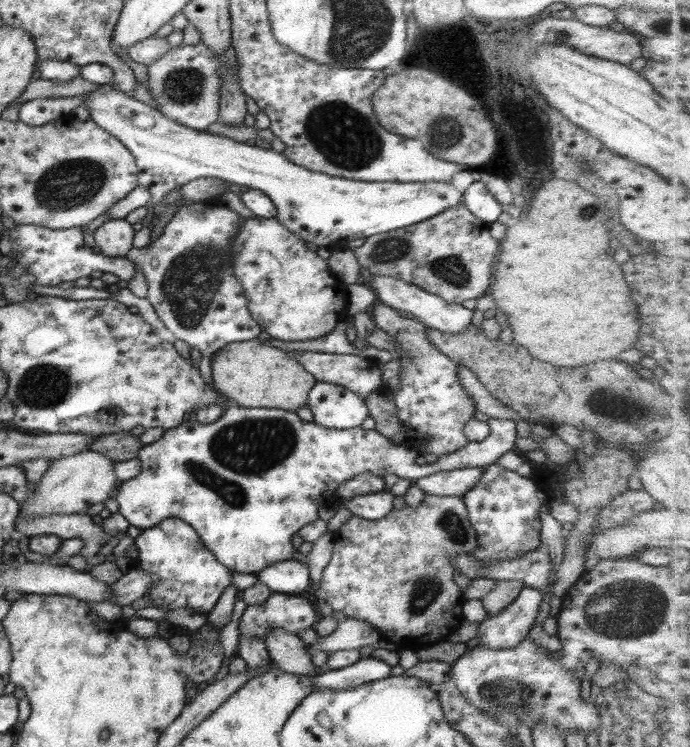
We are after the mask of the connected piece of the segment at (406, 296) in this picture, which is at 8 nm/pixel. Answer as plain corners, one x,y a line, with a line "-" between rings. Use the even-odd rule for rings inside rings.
371,275
371,282
365,286
372,290
375,300
379,300
379,302
394,308
396,311
401,310
401,312
411,314
429,328
441,332
456,333
470,323
473,310
464,308
459,304
445,302
433,294
421,291
417,286
403,282
403,280
395,280
389,276

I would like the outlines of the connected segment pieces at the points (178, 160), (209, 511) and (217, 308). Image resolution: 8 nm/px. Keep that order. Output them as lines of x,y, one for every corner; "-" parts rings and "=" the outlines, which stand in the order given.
110,84
101,85
83,95
82,104
85,110
89,111
88,119
121,142
133,155
138,170
137,184
150,190
151,206
160,203
171,189
183,186
189,180
216,178
229,184
261,191
273,203
276,210
274,218
284,229
296,234
305,244
311,243
317,247
332,249
344,241
367,239
374,234
417,224
427,218
433,218
435,214
441,214
443,210
461,201
461,193
447,182
361,182
313,172
289,162
283,154
277,153
272,148
262,149
252,142
237,142
227,137
181,126
165,118
165,115
157,109
133,99
130,94
118,92
=
233,404
233,406
227,406
223,410
223,414
211,424
199,424
197,421
191,422
186,418
179,426
164,431
159,440
151,444
142,445
137,455
137,459
139,459
141,465
139,474
134,476
133,479
119,482
112,496
117,501
119,514
127,520
129,525
135,526
139,531
151,528
167,518
178,518
186,522
191,528
194,528
196,535
205,545
205,548
207,548
212,556
217,559
217,562
220,562
225,568
233,572
238,572
239,574
252,574
257,576
266,566
274,564
274,561
291,560
294,558
298,550
291,545
293,534
305,523
317,519
317,509
315,506
327,506
332,500
331,494
342,482
345,482
345,480
349,478
365,472
370,472
375,476
383,476
384,474
391,473
399,478
408,478
411,481
418,478
425,478
435,472
487,466
495,463
495,460
497,460
501,454
505,454
508,450
515,449
513,440
516,438
516,422
513,421
512,417
489,416
486,423
489,427
489,434
487,434
481,442
470,443
468,446
458,448
449,454
442,454
442,457
437,457
434,463
416,465
413,463
413,460
415,460
415,457
419,454
412,444
391,442
391,439
383,436
375,429
364,430
363,428
355,427
352,429
337,430
325,428
313,421
302,421
294,412
274,408
243,408
=
186,201
171,216
169,223
161,232
161,237
151,247
140,250
131,248
125,254
125,259
139,266
143,272
143,278
147,282
146,298
165,328
177,340
184,342
189,349
195,349
201,355
197,368
205,384
211,386
210,359
212,356
232,342
255,339
262,331
247,310
247,299
243,295
239,280
233,276
231,256
227,252
229,243
239,231
239,223
241,223
241,216
233,212
229,204
213,206
208,201

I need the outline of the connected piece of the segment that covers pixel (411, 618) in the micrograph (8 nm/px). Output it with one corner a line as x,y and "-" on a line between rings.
424,495
423,500
417,506
410,507
406,505
404,508
390,510
383,518
377,520
365,520
353,515
345,524
342,524
336,531
333,531
332,534
330,557
323,567
320,585
314,590
314,596
329,604
332,610
341,612
346,617
354,618
355,620
363,620
376,630
380,639
393,642
393,644
396,644
397,649
414,651
446,640
450,634
453,634
465,622
463,615
461,615
462,596
460,595
460,588
454,581
454,574
459,572
450,563
450,558
454,554
472,552
476,545
476,536
469,524
462,497
453,495

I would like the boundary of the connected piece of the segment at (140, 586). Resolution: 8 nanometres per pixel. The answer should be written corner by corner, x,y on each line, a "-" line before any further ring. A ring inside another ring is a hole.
133,567
122,574
113,584
108,585
108,590
110,590
108,600
115,606
130,605
133,600
144,596
153,581
152,574

